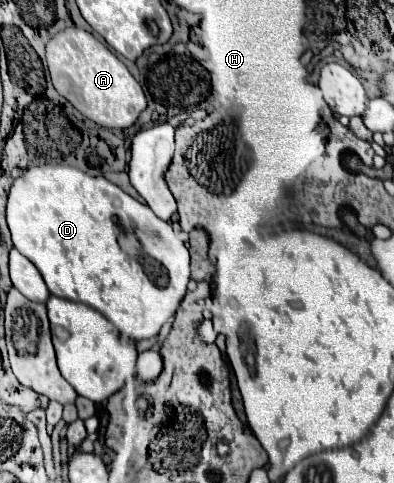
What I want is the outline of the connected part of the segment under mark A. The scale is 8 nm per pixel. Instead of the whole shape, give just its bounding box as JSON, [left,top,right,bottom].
[46,27,146,129]

